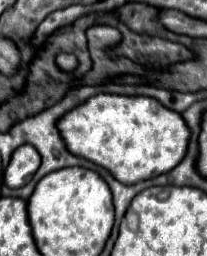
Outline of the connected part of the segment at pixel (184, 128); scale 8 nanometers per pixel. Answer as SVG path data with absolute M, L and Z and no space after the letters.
M96 94L88 98L84 104L76 106L68 114L58 120L58 130L72 154L78 154L108 172L124 184L136 184L140 180L154 178L154 174L170 172L180 160L186 156L188 142L190 142L190 128L184 122L182 114L168 110L158 100L148 96L118 96L118 94Z

